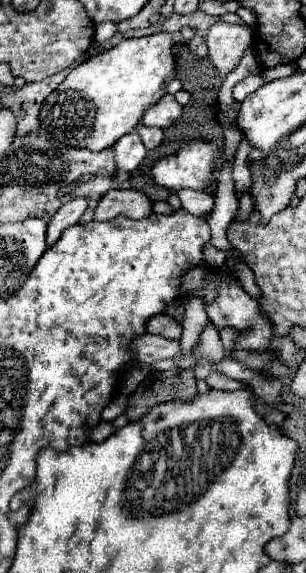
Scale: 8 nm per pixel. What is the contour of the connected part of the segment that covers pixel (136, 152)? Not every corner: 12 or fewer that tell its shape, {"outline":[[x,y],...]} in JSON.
{"outline":[[136,132],[114,142],[116,170],[134,172],[146,156]]}

